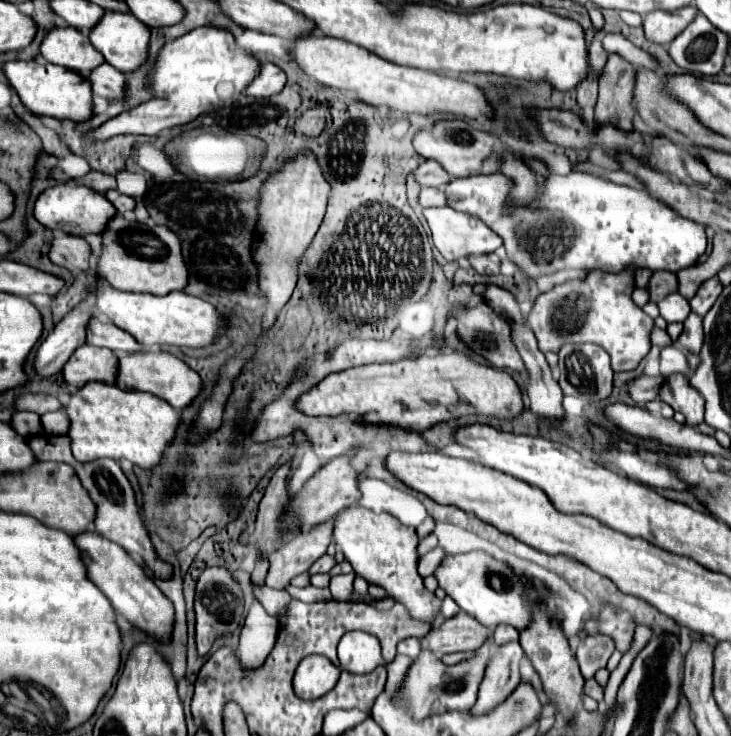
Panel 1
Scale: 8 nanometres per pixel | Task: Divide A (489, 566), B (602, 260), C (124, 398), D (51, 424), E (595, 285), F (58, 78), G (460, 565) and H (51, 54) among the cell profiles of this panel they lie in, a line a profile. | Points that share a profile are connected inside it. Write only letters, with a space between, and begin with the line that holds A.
A G
B
C
D
E
F
H

